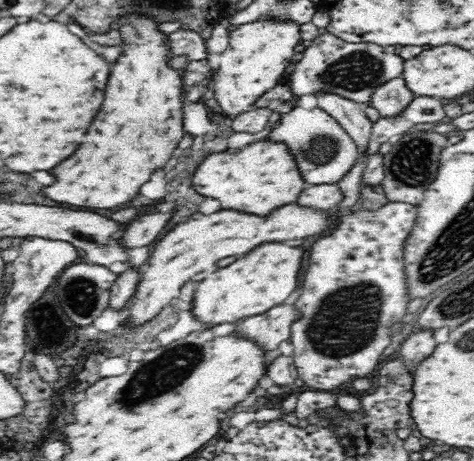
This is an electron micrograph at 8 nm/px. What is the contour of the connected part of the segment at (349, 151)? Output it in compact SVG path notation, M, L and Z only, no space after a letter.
M294 106L289 112L280 114L279 122L263 140L286 145L300 168L302 179L314 185L338 182L354 166L359 154L359 146L350 134L319 106L312 109Z

